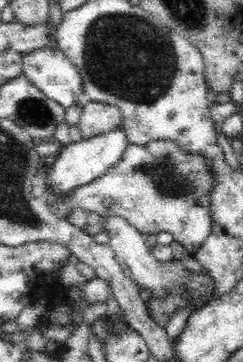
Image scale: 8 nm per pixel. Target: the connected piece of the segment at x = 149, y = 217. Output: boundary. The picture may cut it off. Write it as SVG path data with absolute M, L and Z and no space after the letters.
M150 140L150 142L146 143L146 145L129 144L122 156L122 160L120 160L118 164L114 164L114 167L108 169L100 178L93 180L90 184L72 190L68 195L60 196L54 204L50 204L50 206L46 204L46 207L48 207L48 211L58 217L58 219L66 219L66 216L70 214L72 208L82 208L82 210L96 212L98 214L115 214L116 216L125 218L143 235L146 233L157 235L159 232L170 232L176 242L180 242L188 252L194 254L199 248L202 248L206 237L213 231L213 214L210 208L210 199L211 192L217 182L215 182L215 174L213 174L213 170L211 169L212 161L206 159L204 153L188 153L188 151L184 151L177 142L172 142L171 140Z

